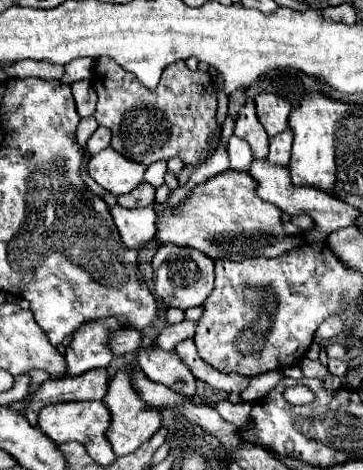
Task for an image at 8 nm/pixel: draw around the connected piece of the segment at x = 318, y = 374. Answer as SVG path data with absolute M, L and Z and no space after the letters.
M303 358L303 362L299 362L299 366L301 366L301 370L303 370L303 374L305 374L307 378L317 378L317 380L327 380L327 378L331 378L327 366L319 364L319 360Z

